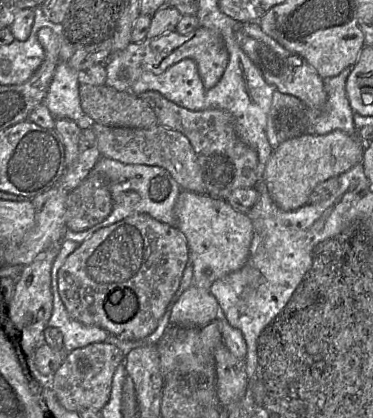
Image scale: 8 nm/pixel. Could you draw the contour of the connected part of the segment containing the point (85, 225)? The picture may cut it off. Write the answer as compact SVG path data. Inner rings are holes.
M91 173L66 201L66 227L74 232L84 231L102 222L113 210L113 199L107 178Z

